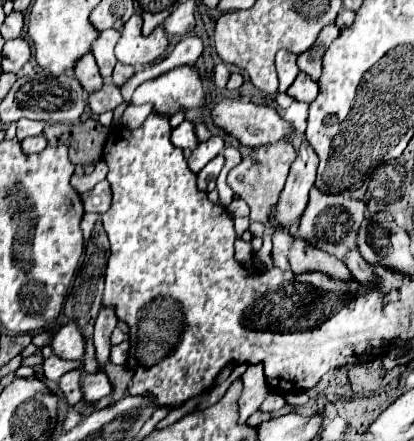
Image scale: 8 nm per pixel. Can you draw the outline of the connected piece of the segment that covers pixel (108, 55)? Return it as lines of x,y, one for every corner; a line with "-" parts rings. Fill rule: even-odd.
107,29
101,33
101,37
93,43
93,55
97,59
97,65
101,69
103,77
109,77
113,73
113,67
117,63
115,59
115,43
119,41
119,31
117,29

